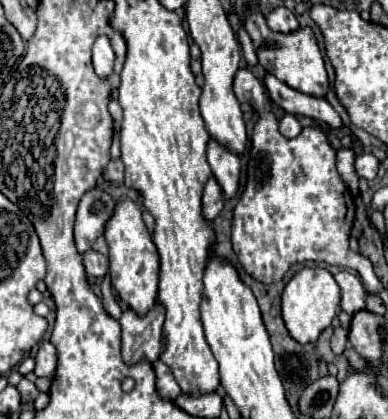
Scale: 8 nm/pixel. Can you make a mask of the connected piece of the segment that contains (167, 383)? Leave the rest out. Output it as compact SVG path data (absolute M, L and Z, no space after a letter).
M155 360L153 362L153 370L155 370L155 376L157 376L157 392L163 400L169 400L173 402L179 394L181 394L181 388L179 384L175 382L169 366L161 364L161 360Z

